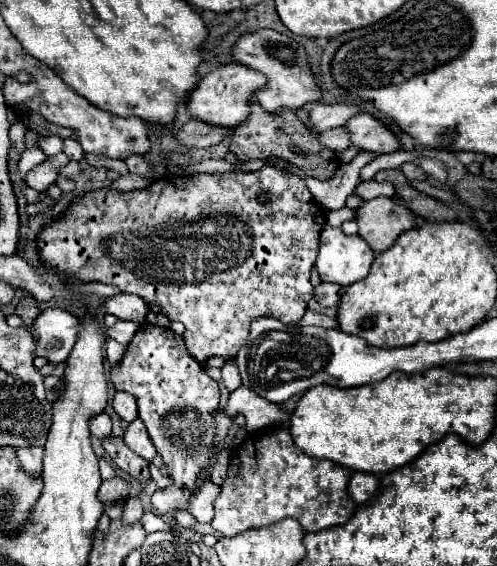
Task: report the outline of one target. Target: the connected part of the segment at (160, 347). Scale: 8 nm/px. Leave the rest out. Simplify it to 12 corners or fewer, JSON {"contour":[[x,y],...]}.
{"contour":[[144,324],[110,370],[186,510],[210,474],[220,390],[170,328]]}

